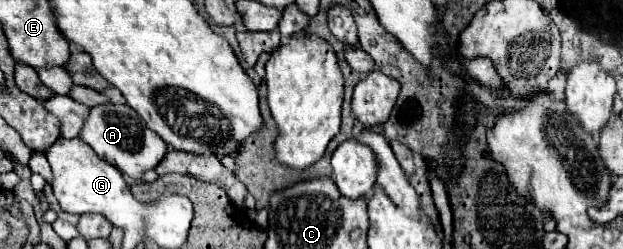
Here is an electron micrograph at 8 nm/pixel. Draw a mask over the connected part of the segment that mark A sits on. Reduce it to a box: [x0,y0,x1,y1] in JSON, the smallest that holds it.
[78,102,168,180]

